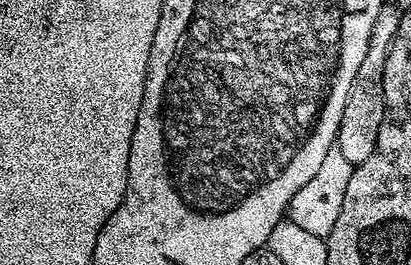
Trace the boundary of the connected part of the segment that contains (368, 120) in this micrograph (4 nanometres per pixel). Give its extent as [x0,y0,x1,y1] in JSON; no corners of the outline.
[336,33,391,167]

